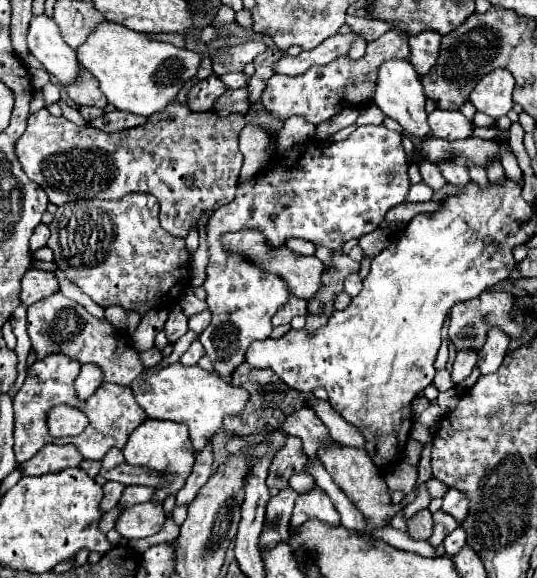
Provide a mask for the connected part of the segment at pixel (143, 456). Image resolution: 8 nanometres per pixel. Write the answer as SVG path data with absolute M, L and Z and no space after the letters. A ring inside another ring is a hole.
M147 419L143 425L139 425L139 429L135 429L135 433L131 433L125 449L123 449L125 461L129 465L137 465L137 467L147 467L151 471L157 471L165 477L163 487L155 489L153 495L153 503L163 503L167 497L175 497L179 493L179 489L183 489L191 467L195 463L195 449L189 441L189 433L187 433L187 425L183 423L175 423L175 421L155 421L155 419Z

